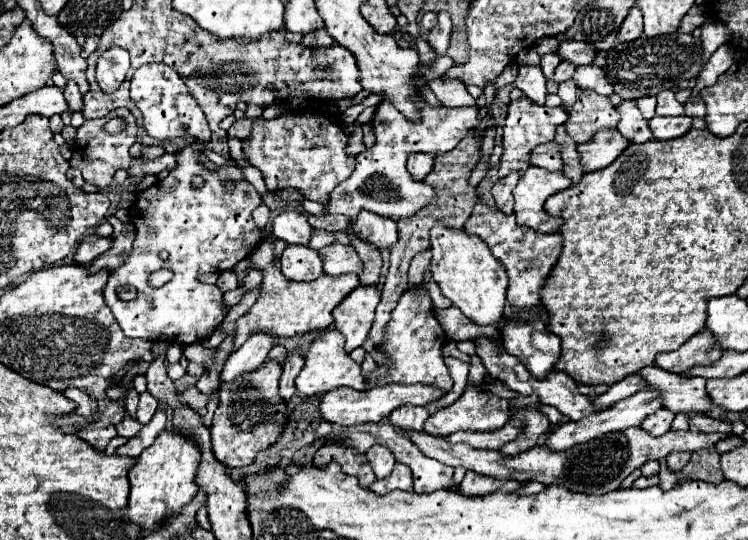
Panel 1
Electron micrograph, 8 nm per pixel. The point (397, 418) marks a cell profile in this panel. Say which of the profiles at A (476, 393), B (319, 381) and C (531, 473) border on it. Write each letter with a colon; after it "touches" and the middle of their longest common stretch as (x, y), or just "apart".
A: touches (425, 421)
B: apart
C: touches (414, 430)

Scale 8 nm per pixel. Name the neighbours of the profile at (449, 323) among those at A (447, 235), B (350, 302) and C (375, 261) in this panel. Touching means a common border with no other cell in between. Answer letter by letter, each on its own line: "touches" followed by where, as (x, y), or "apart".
A: touches (471, 320)
B: apart
C: apart

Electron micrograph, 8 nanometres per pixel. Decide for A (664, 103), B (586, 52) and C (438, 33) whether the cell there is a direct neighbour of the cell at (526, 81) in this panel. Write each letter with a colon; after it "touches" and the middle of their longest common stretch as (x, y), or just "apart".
A: apart
B: apart
C: apart

